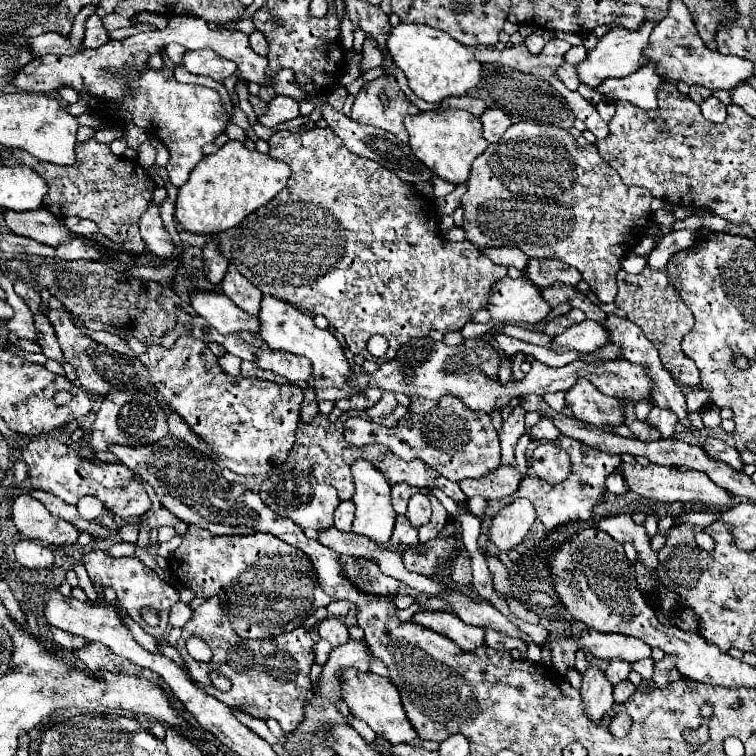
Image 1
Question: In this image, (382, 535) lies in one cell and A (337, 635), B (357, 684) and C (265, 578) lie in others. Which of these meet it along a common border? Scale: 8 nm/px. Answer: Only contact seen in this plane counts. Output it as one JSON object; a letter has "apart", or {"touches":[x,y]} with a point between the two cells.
{"A":"apart","B":"apart","C":"apart"}

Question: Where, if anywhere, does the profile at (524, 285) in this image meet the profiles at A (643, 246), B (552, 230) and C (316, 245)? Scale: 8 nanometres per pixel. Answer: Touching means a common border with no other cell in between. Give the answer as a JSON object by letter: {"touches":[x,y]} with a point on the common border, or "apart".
{"A":"apart","B":"apart","C":{"touches":[492,289]}}

